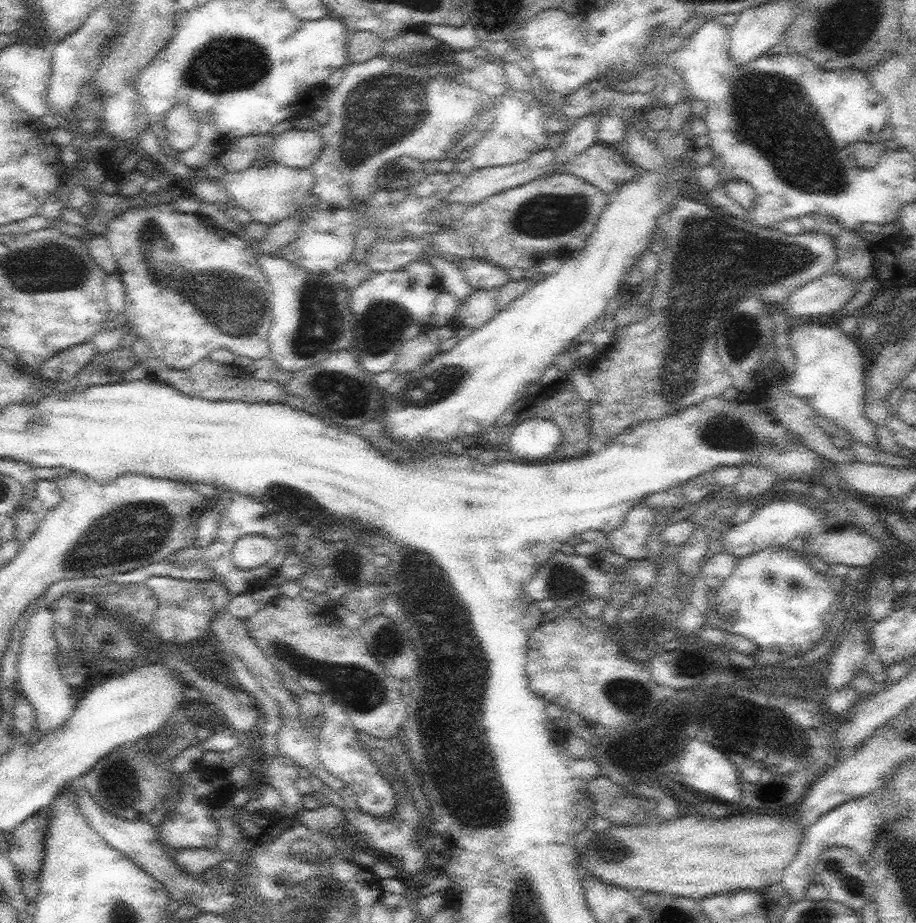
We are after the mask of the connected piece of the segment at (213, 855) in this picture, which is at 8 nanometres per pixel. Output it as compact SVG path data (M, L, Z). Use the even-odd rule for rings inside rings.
M185 848L179 851L170 849L174 861L187 873L201 876L209 868L219 867L220 862L230 858L230 855L214 848Z

